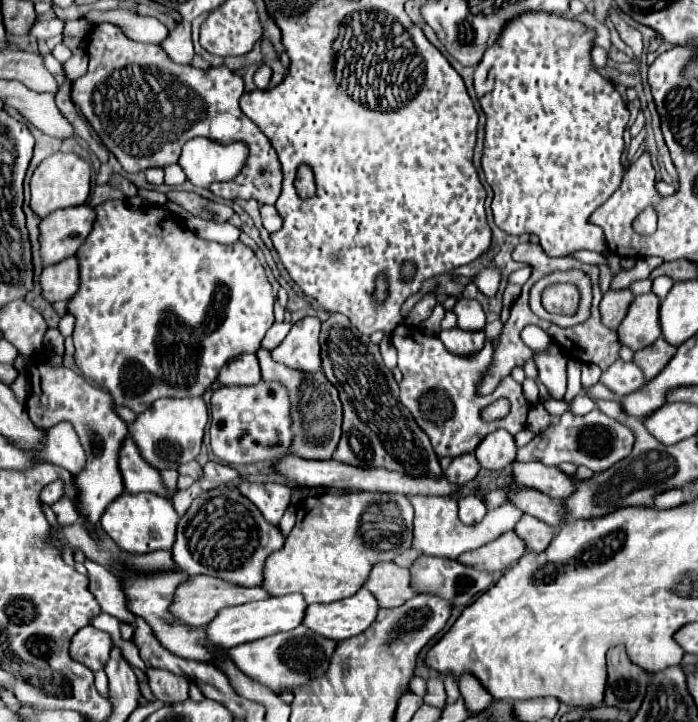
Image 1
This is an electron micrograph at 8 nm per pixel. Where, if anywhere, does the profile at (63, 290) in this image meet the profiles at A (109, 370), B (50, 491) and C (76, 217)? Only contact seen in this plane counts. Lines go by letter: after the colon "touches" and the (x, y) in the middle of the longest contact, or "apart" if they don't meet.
A: touches (78, 277)
B: apart
C: touches (59, 261)

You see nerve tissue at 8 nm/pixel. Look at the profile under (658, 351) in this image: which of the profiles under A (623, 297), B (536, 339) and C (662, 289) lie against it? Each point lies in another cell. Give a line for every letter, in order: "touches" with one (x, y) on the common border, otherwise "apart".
A: apart
B: apart
C: apart

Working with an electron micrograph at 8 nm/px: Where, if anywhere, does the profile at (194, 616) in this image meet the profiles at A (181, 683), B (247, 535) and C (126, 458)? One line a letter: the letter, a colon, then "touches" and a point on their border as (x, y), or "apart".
A: apart
B: touches (223, 580)
C: apart

